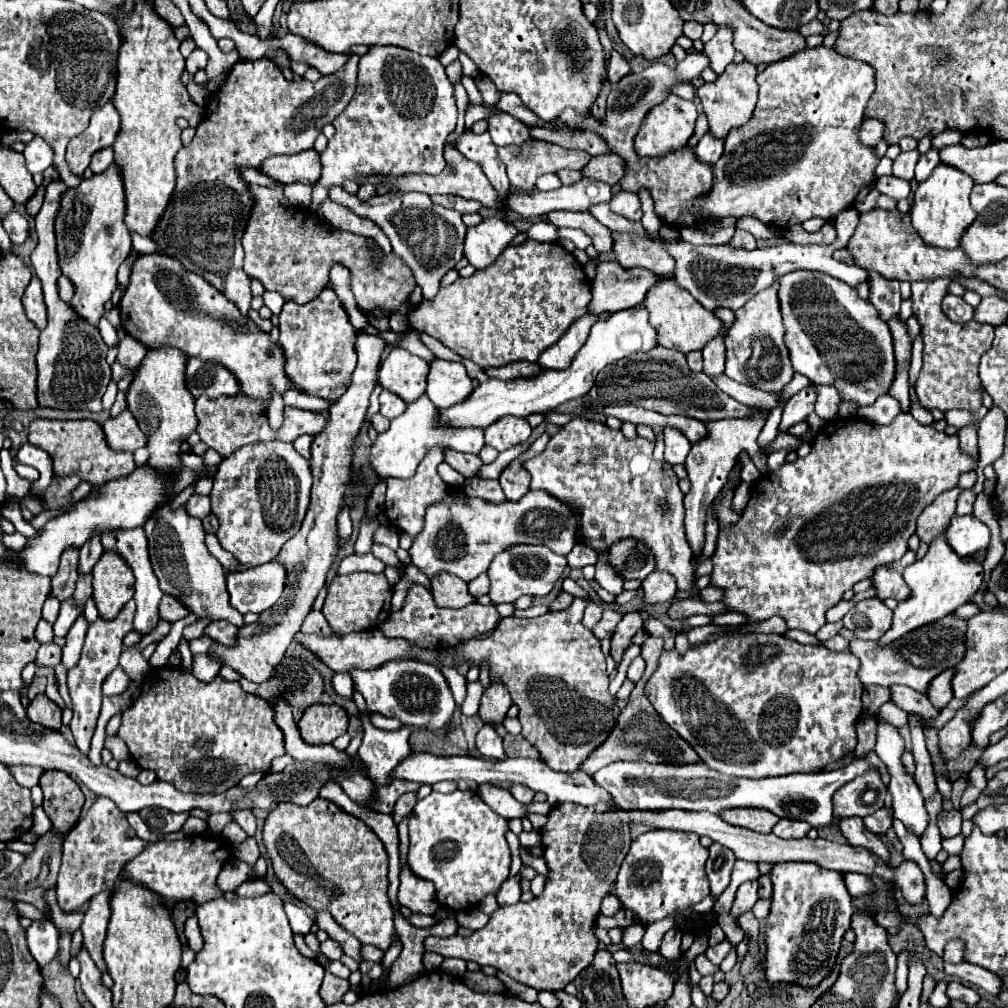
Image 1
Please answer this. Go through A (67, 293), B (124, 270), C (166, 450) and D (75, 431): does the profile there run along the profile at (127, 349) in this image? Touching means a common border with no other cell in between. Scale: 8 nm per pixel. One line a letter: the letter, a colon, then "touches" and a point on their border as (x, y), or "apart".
A: apart
B: apart
C: touches (142, 358)
D: apart

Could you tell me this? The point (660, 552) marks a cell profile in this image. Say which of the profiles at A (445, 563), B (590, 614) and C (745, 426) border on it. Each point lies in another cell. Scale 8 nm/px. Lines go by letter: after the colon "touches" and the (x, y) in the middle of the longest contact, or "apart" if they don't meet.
A: touches (564, 506)
B: apart
C: touches (684, 527)

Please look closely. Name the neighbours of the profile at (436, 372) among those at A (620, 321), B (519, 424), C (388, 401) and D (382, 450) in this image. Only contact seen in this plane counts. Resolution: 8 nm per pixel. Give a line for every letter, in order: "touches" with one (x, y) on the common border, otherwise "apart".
A: touches (457, 402)
B: apart
C: apart
D: touches (431, 401)

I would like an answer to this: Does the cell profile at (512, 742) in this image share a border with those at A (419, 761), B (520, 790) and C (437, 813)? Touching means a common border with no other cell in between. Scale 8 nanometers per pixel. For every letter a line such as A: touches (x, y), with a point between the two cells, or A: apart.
A: touches (523, 757)
B: apart
C: apart

